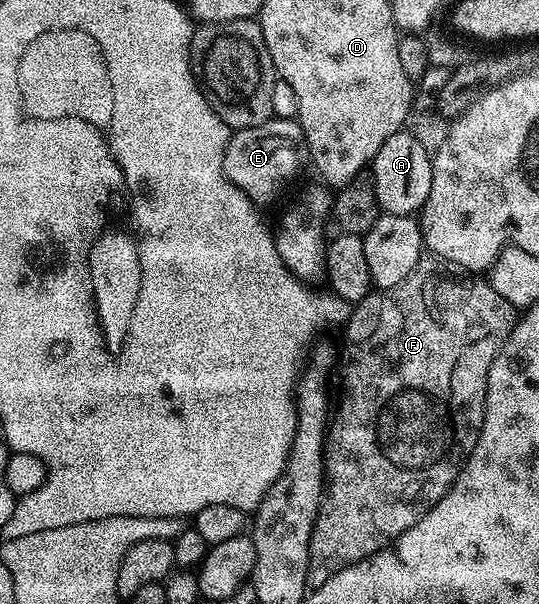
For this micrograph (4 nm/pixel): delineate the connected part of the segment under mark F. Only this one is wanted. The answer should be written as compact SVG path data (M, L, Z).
M434 257L420 258L419 265L401 285L388 290L376 289L366 294L360 302L354 303L351 316L345 323L347 367L343 370L343 399L339 402L339 411L336 414L334 411L325 435L323 447L325 497L311 529L311 555L307 565L308 587L314 588L325 584L325 580L329 580L339 570L366 558L372 558L380 550L388 549L409 528L413 528L413 524L417 524L421 516L425 516L428 510L432 510L443 499L445 492L455 483L459 468L465 461L465 455L477 444L479 429L483 426L485 416L489 368L493 368L493 360L499 355L499 349L506 344L508 336L513 332L517 321L517 307L509 304L505 296L494 290L486 277L460 276L458 273L439 274L438 265L440 266L440 263Z

